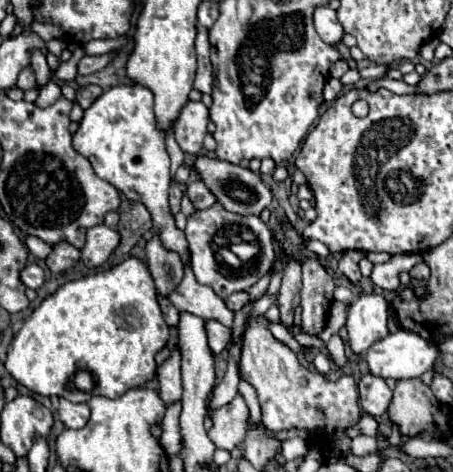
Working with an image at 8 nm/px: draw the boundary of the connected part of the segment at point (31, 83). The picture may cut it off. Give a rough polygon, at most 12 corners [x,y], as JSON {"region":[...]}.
{"region":[[31,66],[19,74],[17,88],[37,88],[37,78]]}

